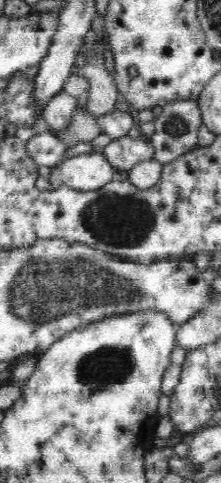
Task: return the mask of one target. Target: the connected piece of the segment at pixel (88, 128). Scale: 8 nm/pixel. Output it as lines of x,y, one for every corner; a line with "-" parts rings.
75,104
71,118
67,123
67,130
60,130
55,133
55,136
68,148
82,142
91,143
95,137
102,133
98,119
98,116
94,116
88,110
88,105
82,107
82,105

